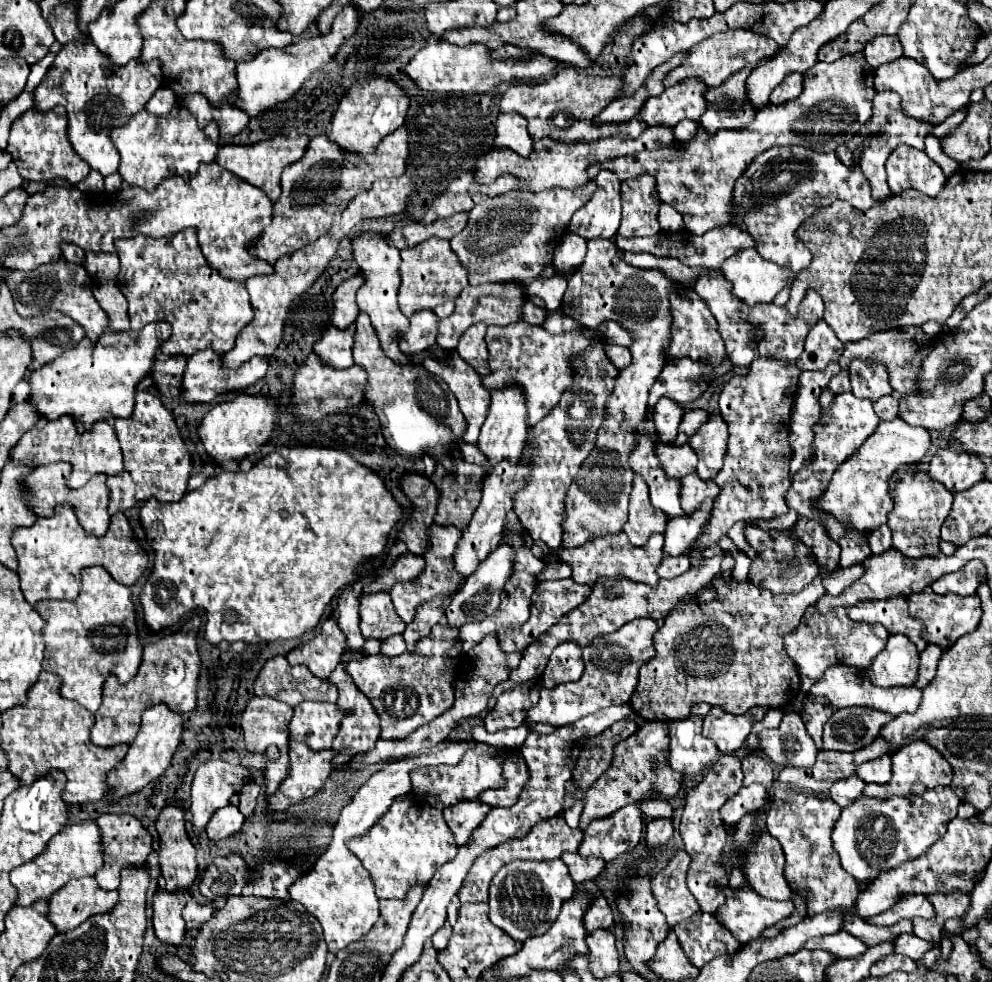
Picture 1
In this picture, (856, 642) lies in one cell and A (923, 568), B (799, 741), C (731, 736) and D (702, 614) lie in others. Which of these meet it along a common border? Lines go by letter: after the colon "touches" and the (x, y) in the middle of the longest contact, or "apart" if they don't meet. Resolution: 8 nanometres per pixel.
A: touches (829, 611)
B: apart
C: apart
D: touches (784, 644)

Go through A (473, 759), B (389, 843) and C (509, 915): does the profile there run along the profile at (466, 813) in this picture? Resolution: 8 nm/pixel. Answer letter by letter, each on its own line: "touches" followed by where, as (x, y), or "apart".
A: touches (459, 801)
B: touches (449, 828)
C: apart

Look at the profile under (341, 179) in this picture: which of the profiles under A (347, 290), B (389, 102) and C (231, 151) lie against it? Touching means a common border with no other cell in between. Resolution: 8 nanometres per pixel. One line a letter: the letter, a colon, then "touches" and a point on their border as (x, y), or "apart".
A: apart
B: touches (358, 152)
C: touches (286, 166)

